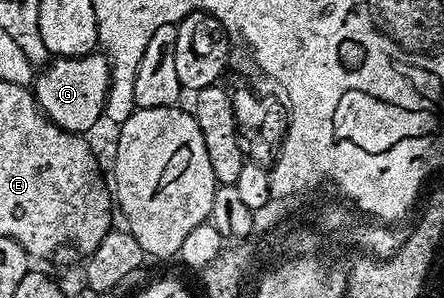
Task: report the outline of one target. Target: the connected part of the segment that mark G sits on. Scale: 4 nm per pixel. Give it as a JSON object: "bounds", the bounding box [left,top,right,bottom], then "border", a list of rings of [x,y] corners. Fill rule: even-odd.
{"bounds":[31,53,109,133],"border":[[[92,53],[73,58],[54,58],[31,83],[33,98],[41,114],[65,131],[89,133],[97,122],[102,122],[109,92],[109,60],[104,54]]]}

